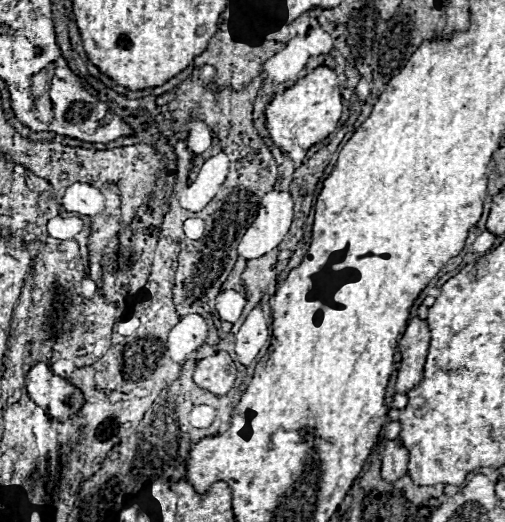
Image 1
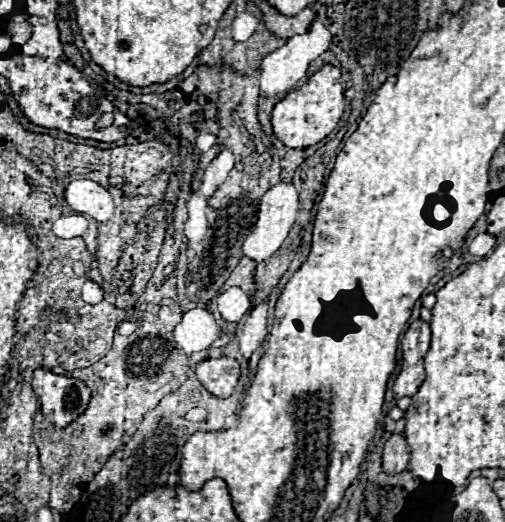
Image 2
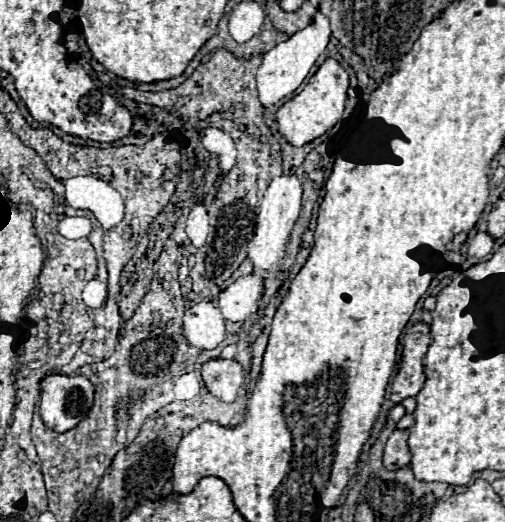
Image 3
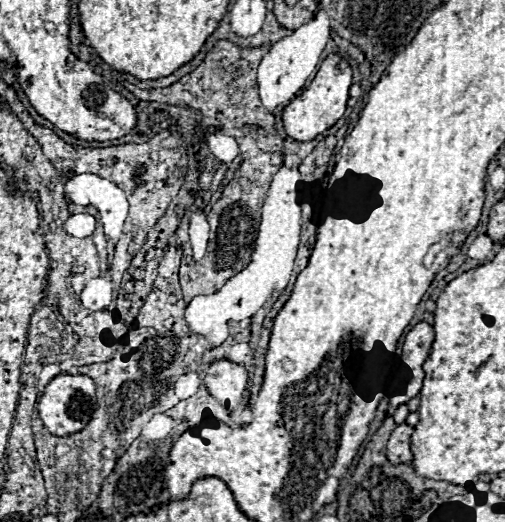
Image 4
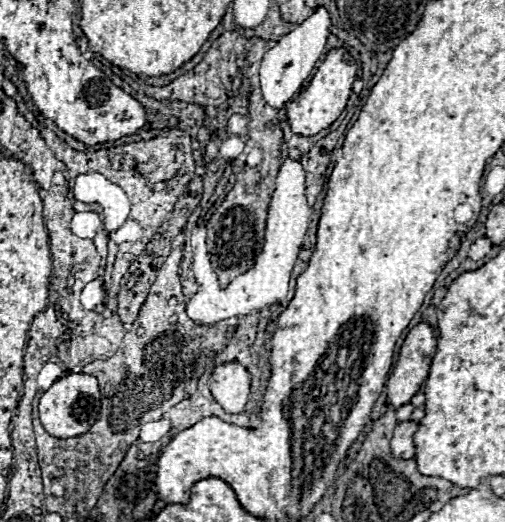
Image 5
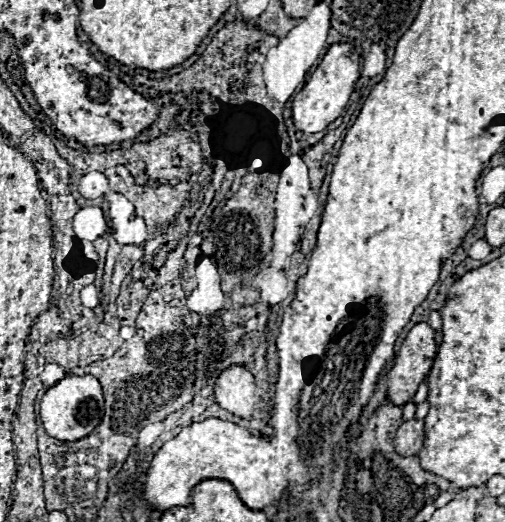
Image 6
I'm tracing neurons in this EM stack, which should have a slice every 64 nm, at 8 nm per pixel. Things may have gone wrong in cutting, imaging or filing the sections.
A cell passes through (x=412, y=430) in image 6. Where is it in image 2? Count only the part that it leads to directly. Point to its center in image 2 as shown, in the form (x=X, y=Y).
(x=396, y=458)

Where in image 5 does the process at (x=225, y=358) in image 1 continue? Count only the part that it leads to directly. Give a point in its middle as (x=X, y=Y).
(x=231, y=384)

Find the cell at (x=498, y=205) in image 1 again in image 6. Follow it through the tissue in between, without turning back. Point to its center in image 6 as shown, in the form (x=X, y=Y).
(x=502, y=224)

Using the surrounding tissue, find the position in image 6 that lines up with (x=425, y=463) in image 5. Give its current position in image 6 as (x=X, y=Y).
(x=425, y=463)

